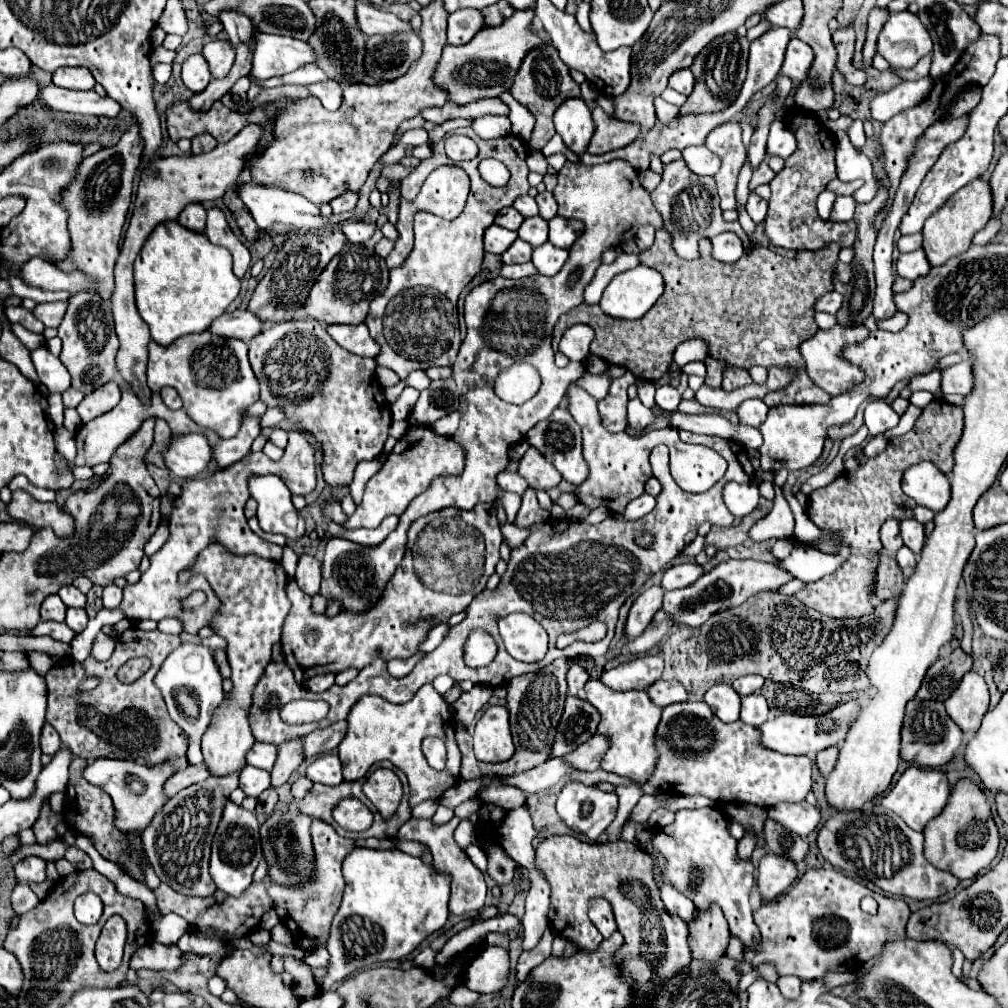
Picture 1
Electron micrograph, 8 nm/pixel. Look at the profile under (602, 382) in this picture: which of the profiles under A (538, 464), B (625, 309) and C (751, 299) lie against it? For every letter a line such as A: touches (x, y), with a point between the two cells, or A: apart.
A: apart
B: apart
C: touches (618, 365)

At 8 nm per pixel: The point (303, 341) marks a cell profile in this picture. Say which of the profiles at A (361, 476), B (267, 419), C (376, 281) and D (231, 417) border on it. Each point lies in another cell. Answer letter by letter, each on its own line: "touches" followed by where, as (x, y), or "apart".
A: touches (358, 462)
B: touches (280, 409)
C: touches (315, 319)
D: touches (253, 371)

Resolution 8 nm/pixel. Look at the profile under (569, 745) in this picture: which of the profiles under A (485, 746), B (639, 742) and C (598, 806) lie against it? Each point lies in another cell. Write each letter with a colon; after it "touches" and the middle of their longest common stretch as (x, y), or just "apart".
A: apart
B: touches (598, 712)
C: apart

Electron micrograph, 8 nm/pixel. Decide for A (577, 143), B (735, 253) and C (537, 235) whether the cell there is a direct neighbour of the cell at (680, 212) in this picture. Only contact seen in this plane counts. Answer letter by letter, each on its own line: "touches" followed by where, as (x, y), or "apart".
A: apart
B: touches (736, 235)
C: apart

